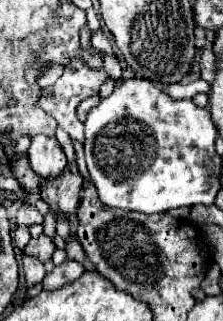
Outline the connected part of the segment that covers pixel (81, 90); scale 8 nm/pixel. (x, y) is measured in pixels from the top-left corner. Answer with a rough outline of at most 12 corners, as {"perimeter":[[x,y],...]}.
{"perimeter":[[73,58],[41,90],[39,108],[85,142],[77,106],[99,94],[103,70]]}

